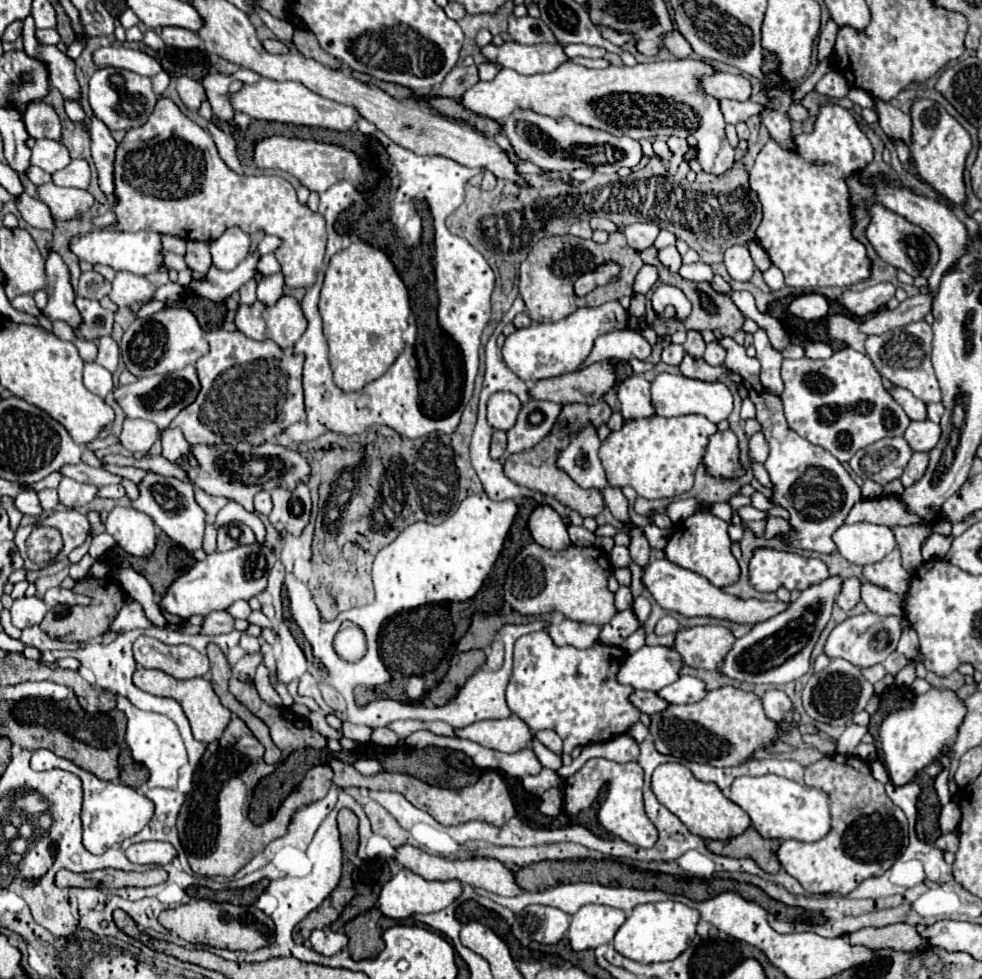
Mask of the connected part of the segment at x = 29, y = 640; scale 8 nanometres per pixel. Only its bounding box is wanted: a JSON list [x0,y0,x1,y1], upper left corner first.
[20,625,84,651]

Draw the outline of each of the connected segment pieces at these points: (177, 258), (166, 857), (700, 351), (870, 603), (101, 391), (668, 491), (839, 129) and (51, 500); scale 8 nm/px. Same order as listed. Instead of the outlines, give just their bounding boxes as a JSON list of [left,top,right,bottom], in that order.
[[158,251,186,273],[126,841,176,865],[682,331,706,357],[862,581,904,615],[84,363,114,397],[600,415,716,499],[750,105,872,287],[38,489,58,511]]

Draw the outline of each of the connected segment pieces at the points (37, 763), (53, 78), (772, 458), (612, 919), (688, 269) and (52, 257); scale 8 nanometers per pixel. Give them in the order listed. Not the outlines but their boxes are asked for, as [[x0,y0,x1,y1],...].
[[32,749,154,855],[22,15,80,99],[720,337,862,553],[568,905,626,951],[678,261,714,281],[42,249,82,327]]

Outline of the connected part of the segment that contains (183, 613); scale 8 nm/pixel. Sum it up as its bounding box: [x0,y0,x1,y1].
[158,543,274,619]

